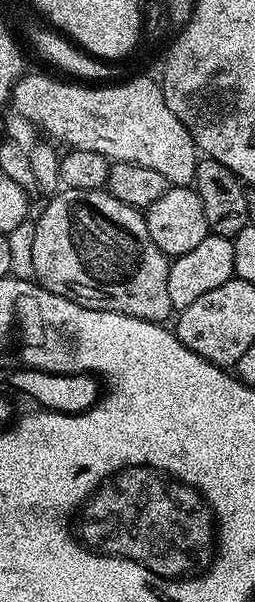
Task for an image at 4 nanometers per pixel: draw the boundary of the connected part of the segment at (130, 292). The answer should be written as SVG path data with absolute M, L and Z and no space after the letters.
M61 188L49 201L52 202L34 221L35 280L43 289L71 297L91 309L114 311L134 319L164 323L168 316L173 316L170 291L166 287L170 261L156 246L154 239L150 239L141 210L114 199L114 195L104 189Z

